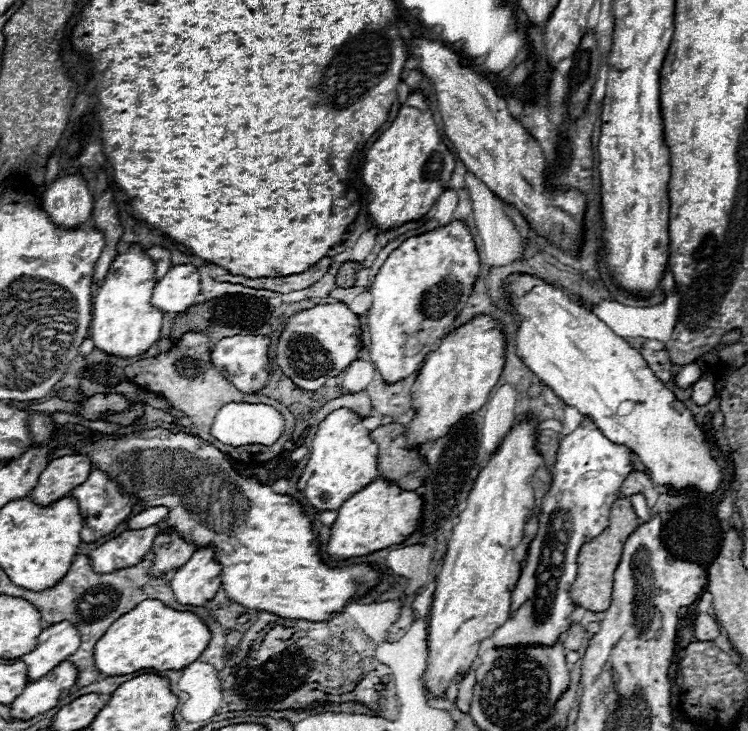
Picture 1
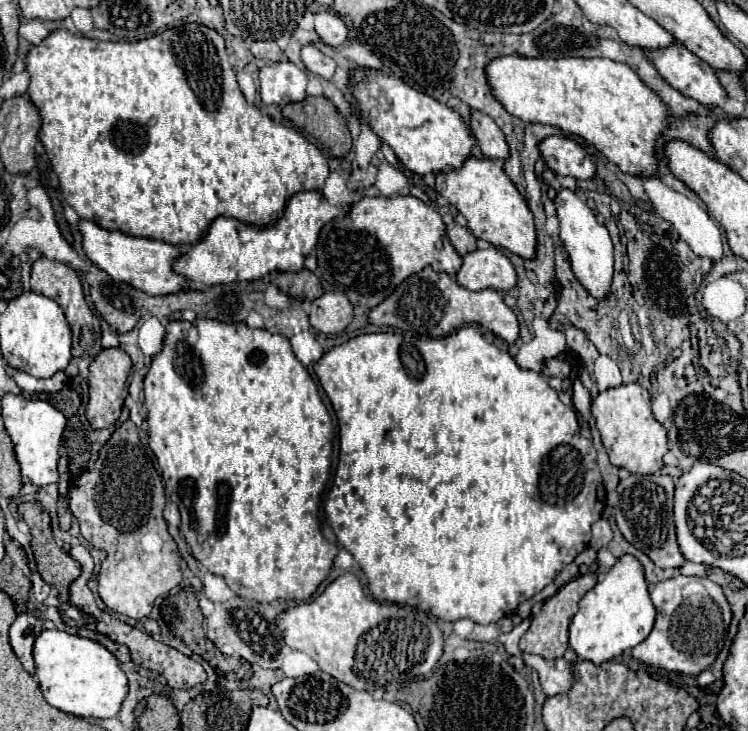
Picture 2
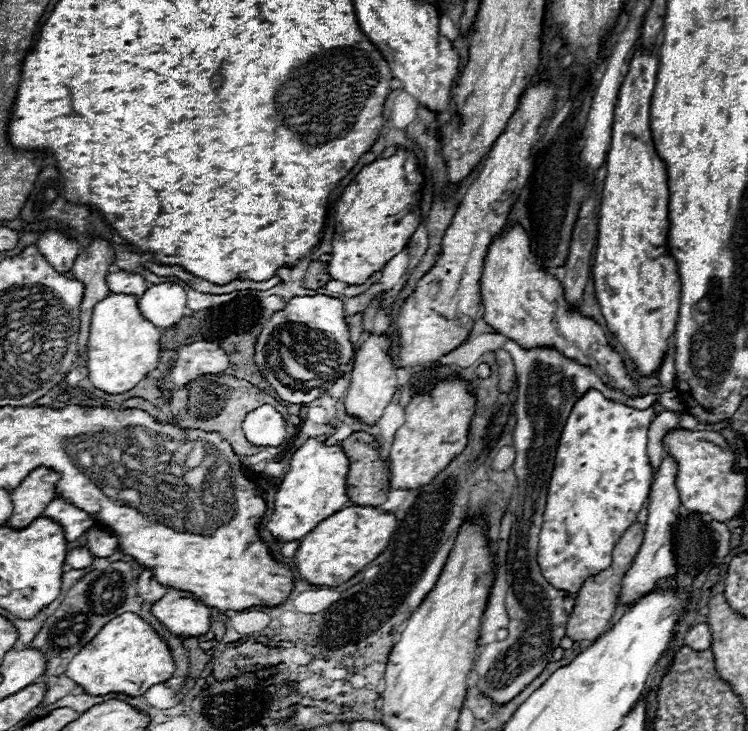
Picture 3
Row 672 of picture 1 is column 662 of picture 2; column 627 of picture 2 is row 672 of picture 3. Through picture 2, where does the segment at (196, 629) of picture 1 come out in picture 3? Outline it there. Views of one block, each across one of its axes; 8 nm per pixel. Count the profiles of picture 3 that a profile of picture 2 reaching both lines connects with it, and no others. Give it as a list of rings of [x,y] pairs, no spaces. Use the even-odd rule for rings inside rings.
[[[126,612],[110,620],[68,664],[66,676],[84,688],[90,696],[122,692],[142,696],[150,686],[168,680],[174,674],[174,660],[166,642],[140,616]]]

